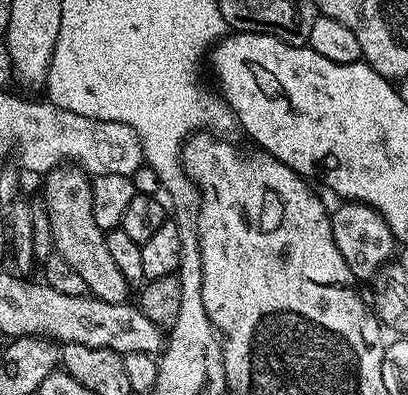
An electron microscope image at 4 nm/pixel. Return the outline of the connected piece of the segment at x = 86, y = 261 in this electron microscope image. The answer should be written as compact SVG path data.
M68 162L59 168L52 168L44 173L45 197L43 203L49 221L51 222L51 234L53 235L53 251L67 262L87 282L89 292L103 302L123 304L130 299L131 286L119 266L111 259L111 253L107 250L105 233L99 226L95 226L95 214L91 211L91 190L93 185L88 172Z

